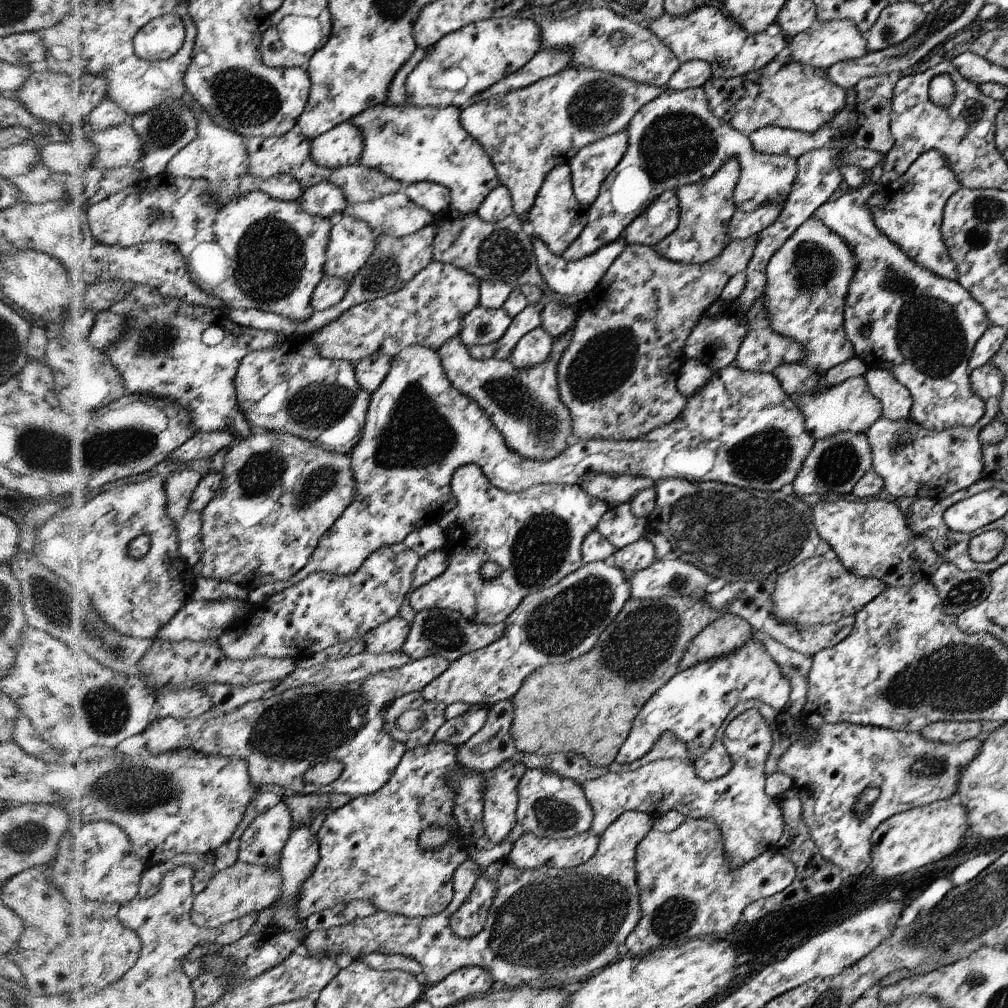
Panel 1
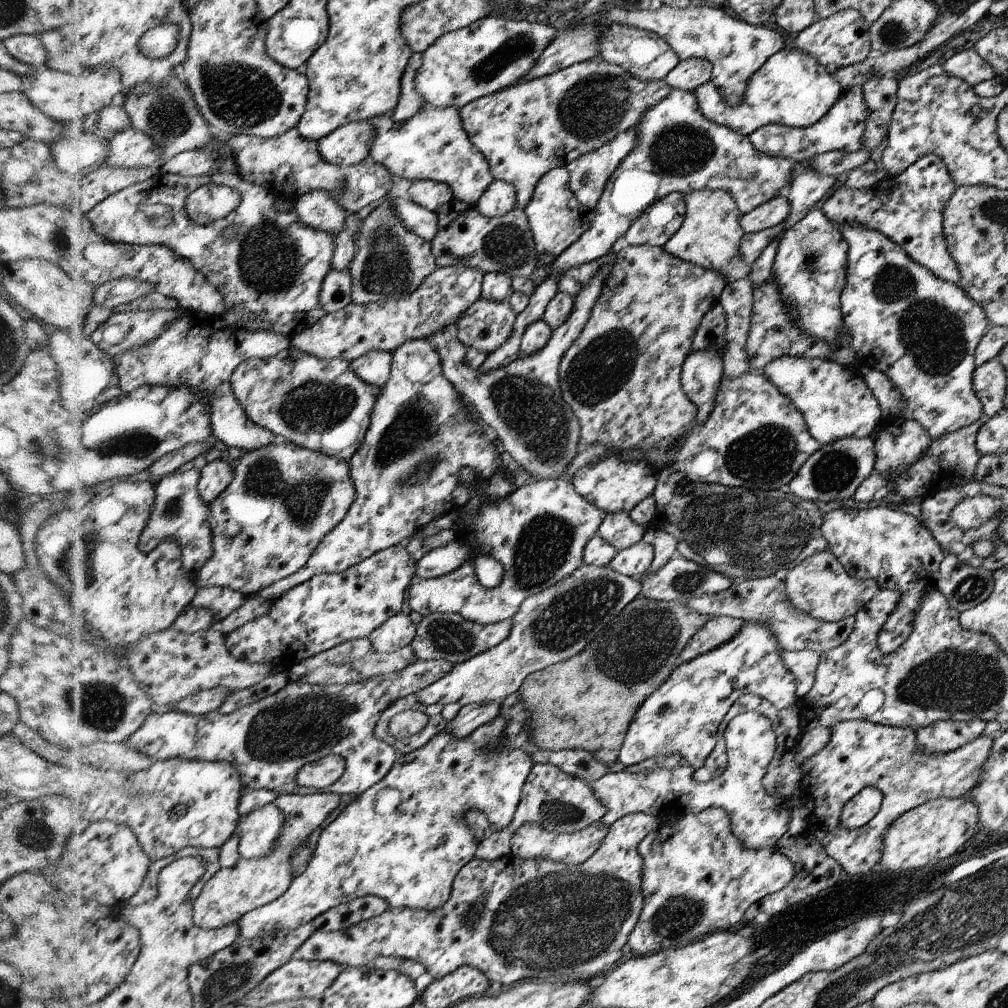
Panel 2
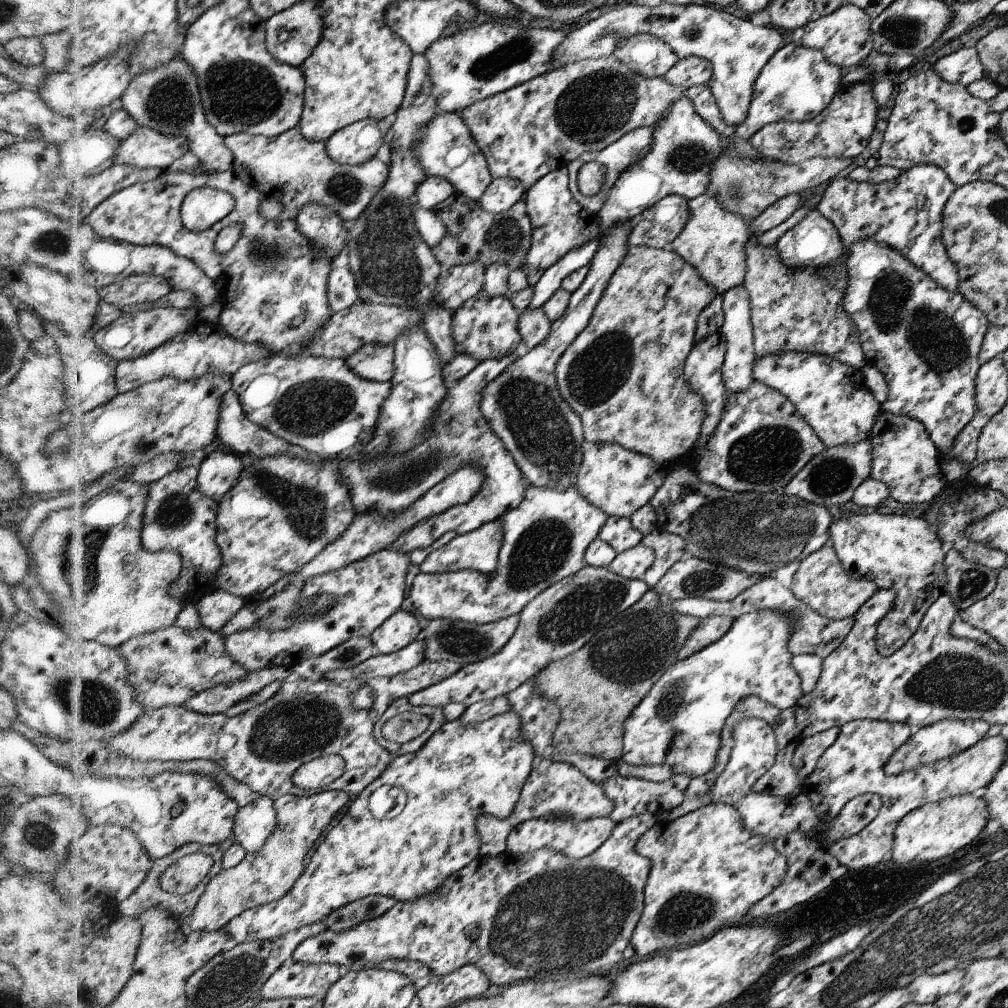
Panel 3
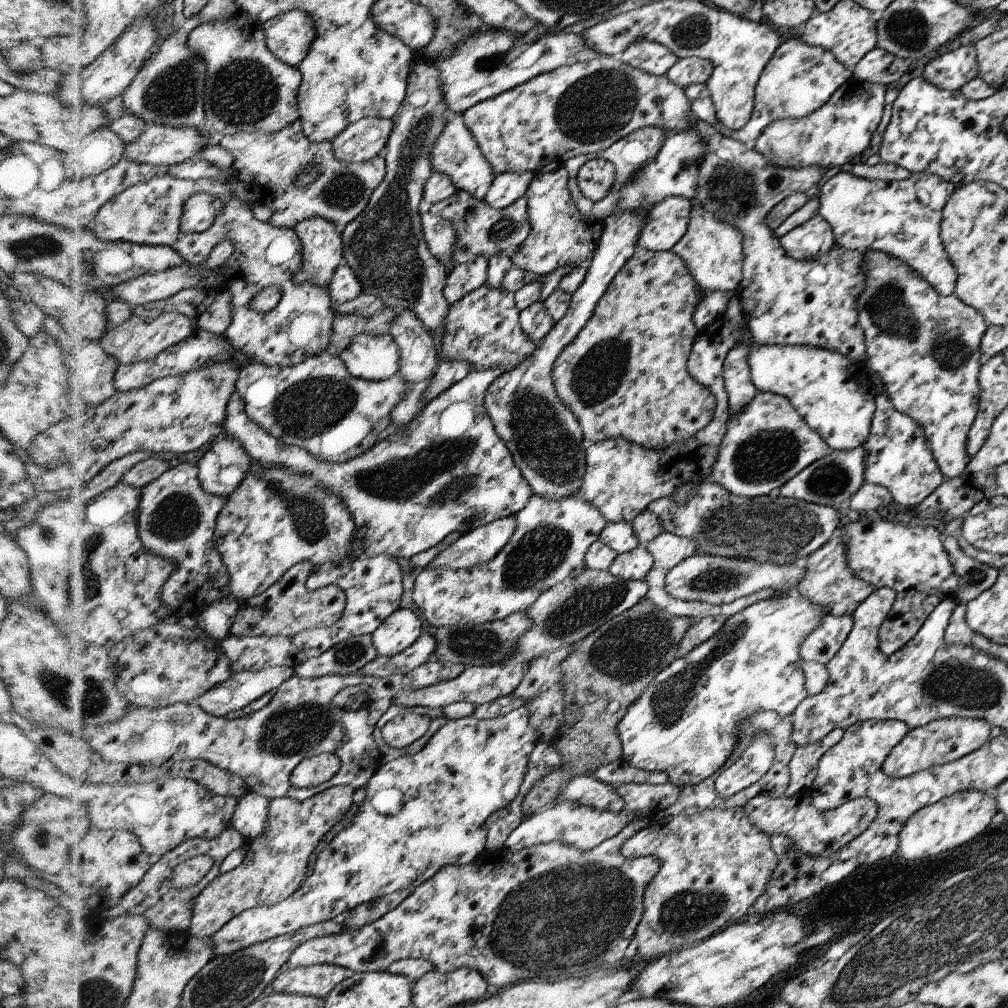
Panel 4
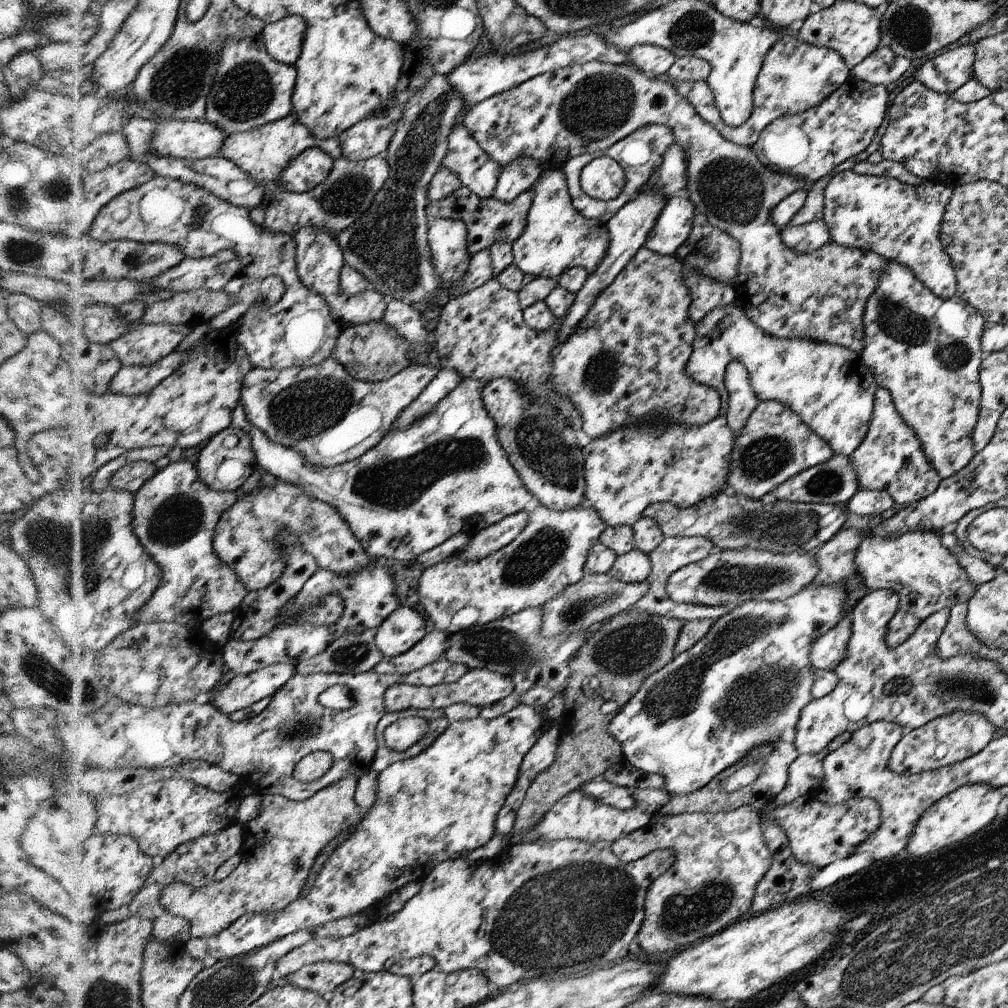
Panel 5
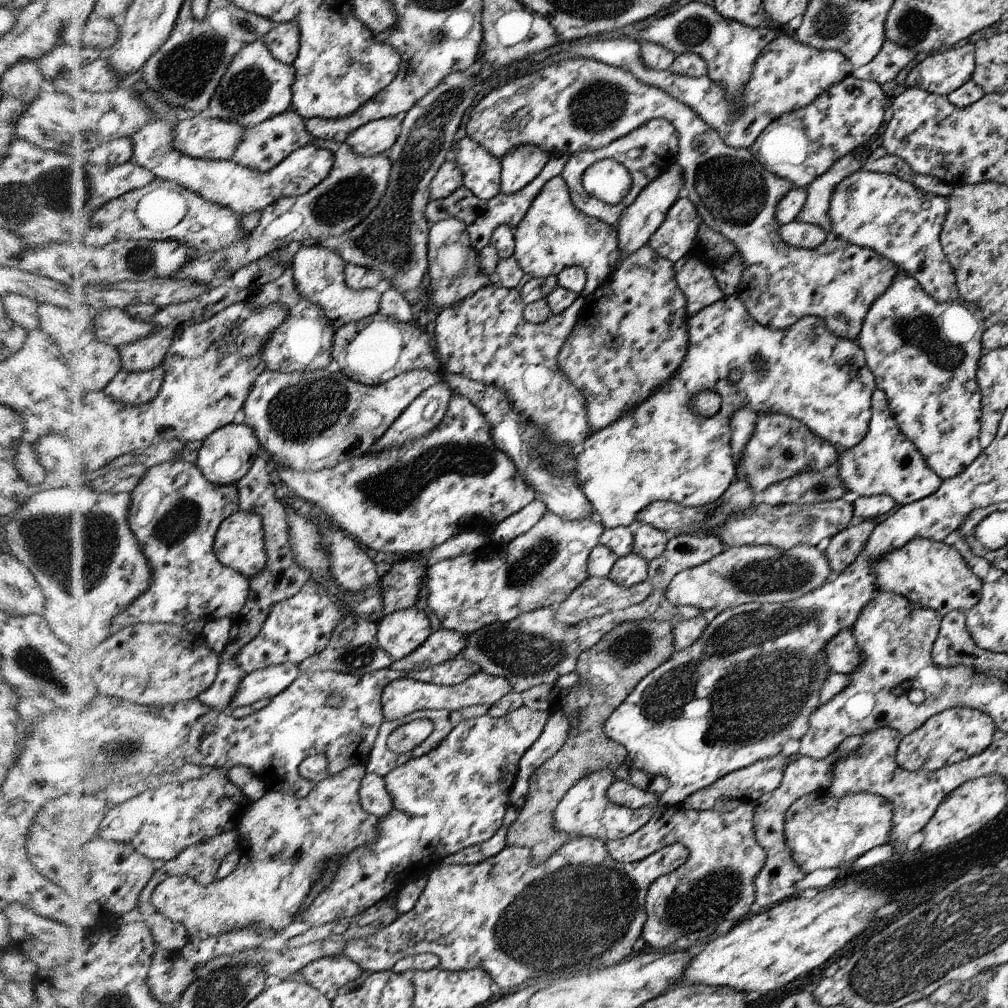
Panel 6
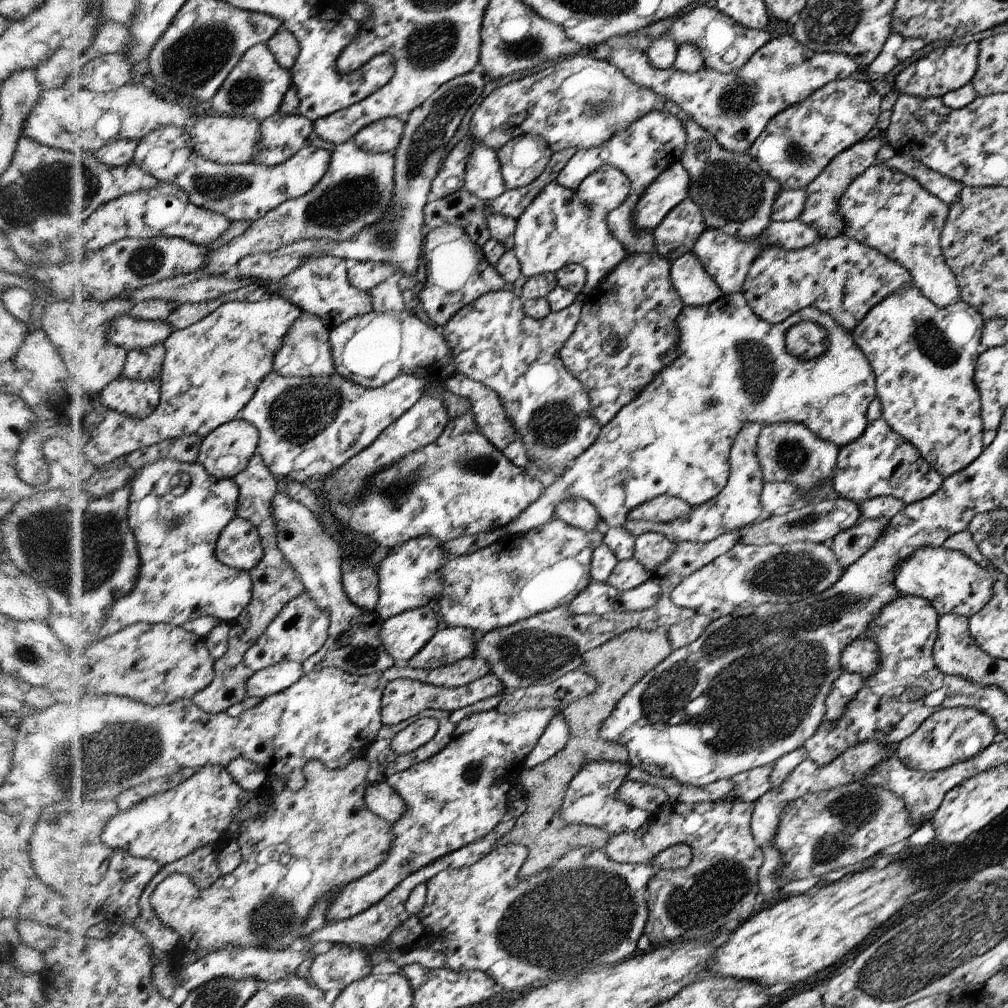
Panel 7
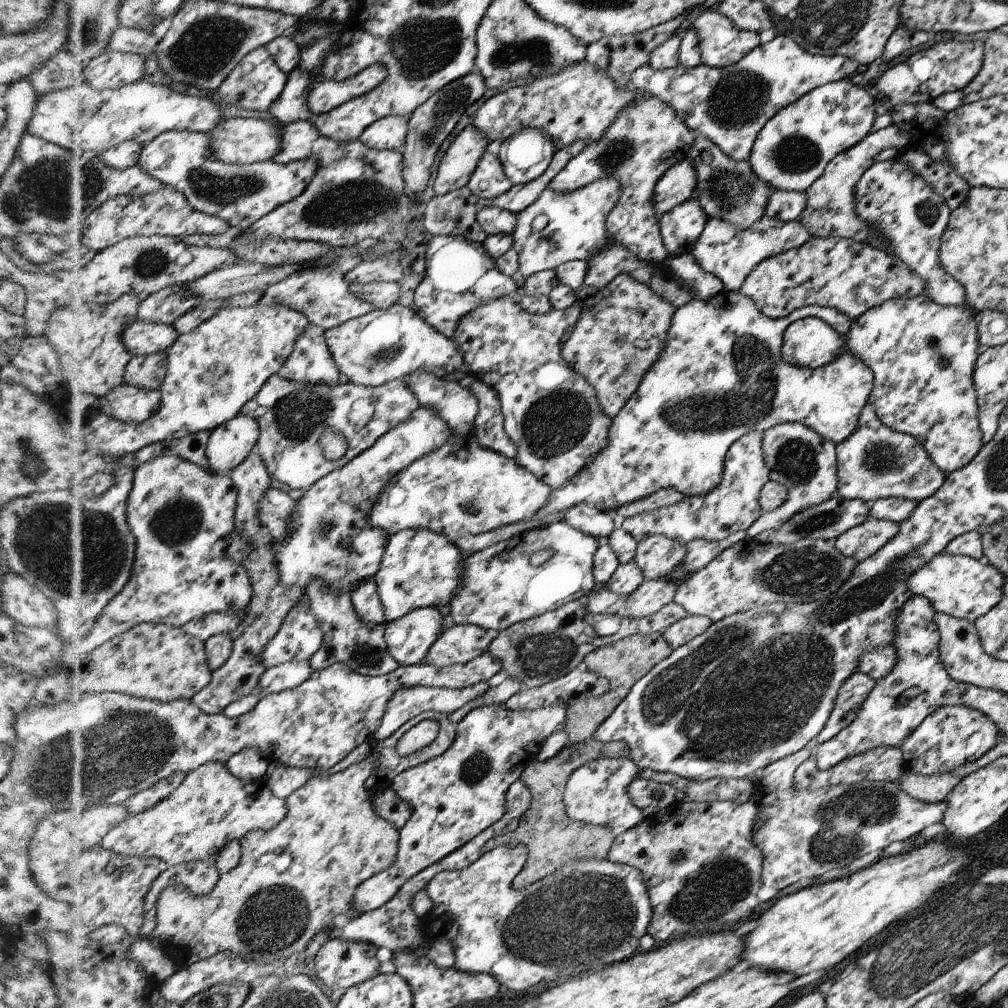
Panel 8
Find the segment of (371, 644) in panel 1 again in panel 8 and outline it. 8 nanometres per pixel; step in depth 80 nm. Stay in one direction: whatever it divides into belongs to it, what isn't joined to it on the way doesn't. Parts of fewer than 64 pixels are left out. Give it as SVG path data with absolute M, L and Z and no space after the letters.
M436 607L417 608L415 611L408 612L402 619L396 619L385 624L387 647L400 665L415 665L424 662L430 647L441 637L444 631L442 614Z

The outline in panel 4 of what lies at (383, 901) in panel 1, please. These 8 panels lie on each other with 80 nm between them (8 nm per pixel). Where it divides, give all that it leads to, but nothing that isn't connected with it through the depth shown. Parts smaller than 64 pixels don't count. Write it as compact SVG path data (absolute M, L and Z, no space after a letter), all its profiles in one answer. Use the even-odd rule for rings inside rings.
M522 705L519 709L493 719L478 720L470 715L449 720L434 733L419 753L382 764L366 784L366 798L359 805L350 825L338 832L328 848L319 854L314 874L288 900L273 907L248 909L211 937L218 956L231 955L276 937L331 921L359 904L393 892L414 890L431 879L442 867L465 865L481 857L487 846L485 822L497 810L508 806L519 794L526 774L526 764L539 741L539 730L531 725L531 710ZM387 788L398 788L404 794L402 809L394 816L383 815L370 804L370 799L376 792Z

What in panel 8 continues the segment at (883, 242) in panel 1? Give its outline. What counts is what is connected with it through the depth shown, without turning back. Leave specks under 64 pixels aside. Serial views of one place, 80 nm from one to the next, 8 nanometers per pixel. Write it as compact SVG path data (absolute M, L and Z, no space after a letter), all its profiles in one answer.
M923 296L898 297L872 307L851 321L847 335L841 335L818 317L798 319L786 330L783 356L794 366L817 369L837 359L843 350L854 354L874 373L874 388L868 403L873 405L879 419L891 429L915 436L947 474L966 467L983 448L974 383L975 364L981 351L977 318L968 305L944 306Z

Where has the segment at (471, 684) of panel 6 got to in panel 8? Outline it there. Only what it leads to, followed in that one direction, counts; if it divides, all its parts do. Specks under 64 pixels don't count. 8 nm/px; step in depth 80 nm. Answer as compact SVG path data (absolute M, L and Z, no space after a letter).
M478 683L471 687L463 689L449 689L440 687L423 687L423 686L404 686L400 691L391 698L391 702L387 704L386 715L383 716L383 722L380 723L378 730L374 734L374 744L384 741L392 736L394 732L398 731L404 723L410 719L418 716L421 712L434 711L437 713L450 714L464 706L467 702L478 698L489 685L486 683Z

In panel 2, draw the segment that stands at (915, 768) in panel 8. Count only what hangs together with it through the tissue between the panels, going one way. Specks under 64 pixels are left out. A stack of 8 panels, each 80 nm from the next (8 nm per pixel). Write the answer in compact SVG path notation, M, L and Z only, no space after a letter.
M945 720L931 724L918 731L917 742L922 753L949 753L980 737L986 721Z

